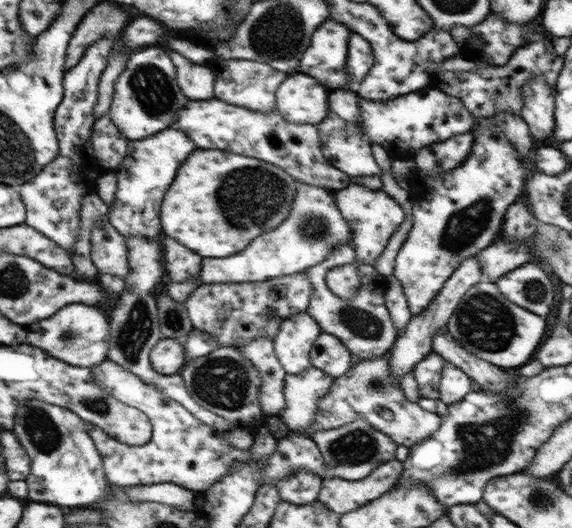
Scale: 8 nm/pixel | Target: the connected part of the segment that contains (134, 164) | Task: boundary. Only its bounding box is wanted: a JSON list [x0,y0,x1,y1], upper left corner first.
[109,128,195,239]

